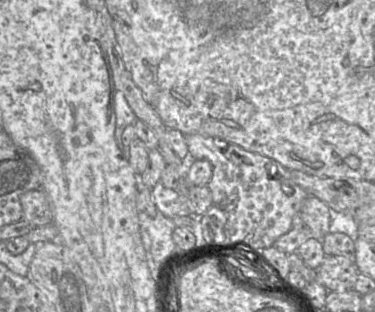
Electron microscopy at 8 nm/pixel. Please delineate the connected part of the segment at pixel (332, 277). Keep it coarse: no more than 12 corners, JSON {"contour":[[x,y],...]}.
{"contour":[[327,255],[316,280],[328,291],[353,290],[359,270]]}

